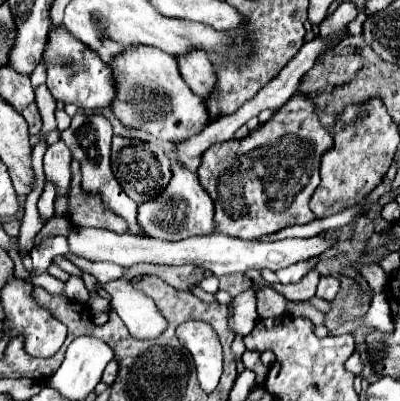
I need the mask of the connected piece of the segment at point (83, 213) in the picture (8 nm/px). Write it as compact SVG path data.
M71 163L73 181L71 181L71 197L69 197L68 211L65 215L73 221L75 227L101 227L115 233L127 231L127 221L113 211L103 207L103 201L97 193L87 193L81 187L81 163Z

